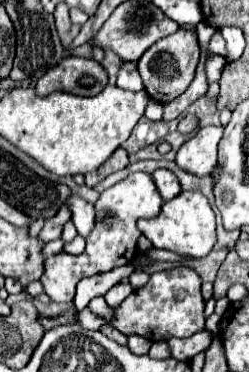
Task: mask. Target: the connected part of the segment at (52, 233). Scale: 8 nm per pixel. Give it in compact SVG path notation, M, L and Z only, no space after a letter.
M63 205L63 207L57 211L55 217L51 217L51 219L45 221L45 227L43 227L41 233L39 233L39 239L41 239L43 243L49 243L49 241L53 241L53 239L59 239L59 237L61 237L61 231L63 231L63 225L65 225L69 219L71 219L71 209L69 209L67 205Z

